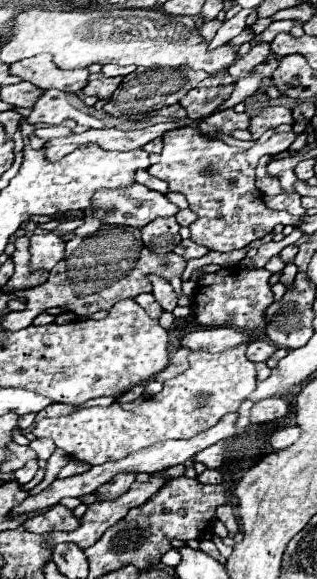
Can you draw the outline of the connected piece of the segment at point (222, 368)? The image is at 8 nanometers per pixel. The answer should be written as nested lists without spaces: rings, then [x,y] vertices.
[[[247,344],[211,354],[189,354],[189,368],[163,382],[163,390],[153,398],[145,398],[135,410],[123,410],[119,404],[107,408],[83,408],[69,416],[45,418],[35,422],[37,438],[51,438],[57,448],[91,466],[109,460],[121,460],[131,452],[143,450],[155,442],[169,438],[193,438],[195,434],[215,426],[225,414],[237,412],[241,402],[255,390],[255,364],[245,356]]]

